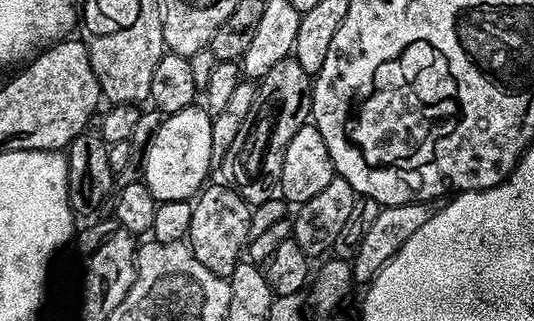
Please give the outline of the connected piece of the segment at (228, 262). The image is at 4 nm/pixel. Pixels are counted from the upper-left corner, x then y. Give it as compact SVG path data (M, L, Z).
M227 184L205 185L195 199L190 220L190 232L186 239L194 256L205 268L210 268L219 278L232 277L234 268L241 262L250 241L250 222L253 207Z

